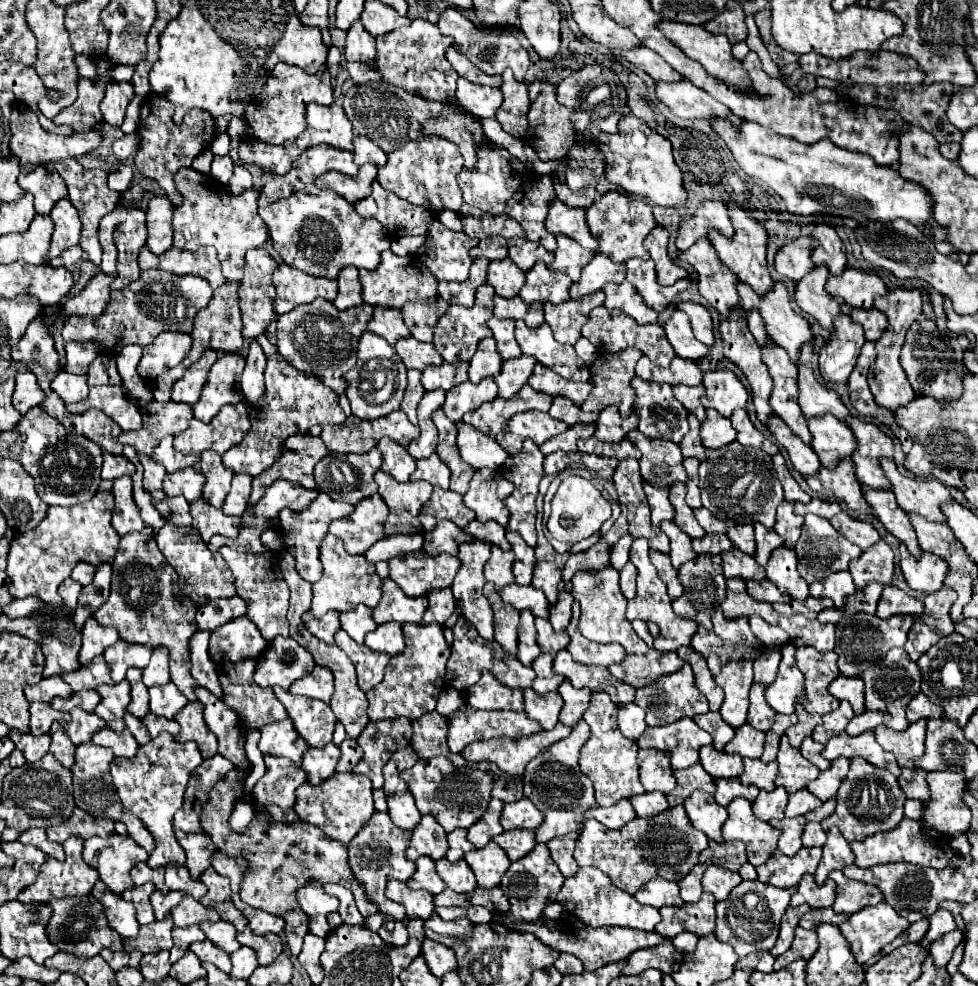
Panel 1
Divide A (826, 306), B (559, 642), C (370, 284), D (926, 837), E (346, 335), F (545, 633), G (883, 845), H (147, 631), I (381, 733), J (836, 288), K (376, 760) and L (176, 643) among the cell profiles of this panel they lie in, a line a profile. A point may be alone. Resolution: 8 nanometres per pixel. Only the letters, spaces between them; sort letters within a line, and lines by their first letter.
A
B F
C
D G
E
H L
I K
J

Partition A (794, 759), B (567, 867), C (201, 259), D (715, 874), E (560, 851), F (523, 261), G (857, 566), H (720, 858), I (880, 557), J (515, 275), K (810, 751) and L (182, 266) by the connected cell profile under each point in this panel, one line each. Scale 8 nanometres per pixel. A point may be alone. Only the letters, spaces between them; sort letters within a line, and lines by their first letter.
A
B E
C L
D
F
G I
H
J
K

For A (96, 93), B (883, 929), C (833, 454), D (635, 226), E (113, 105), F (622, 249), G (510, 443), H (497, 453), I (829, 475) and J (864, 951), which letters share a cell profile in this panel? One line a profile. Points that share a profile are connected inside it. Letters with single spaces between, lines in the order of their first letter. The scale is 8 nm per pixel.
A
B J
C
D F
E
G
H
I

